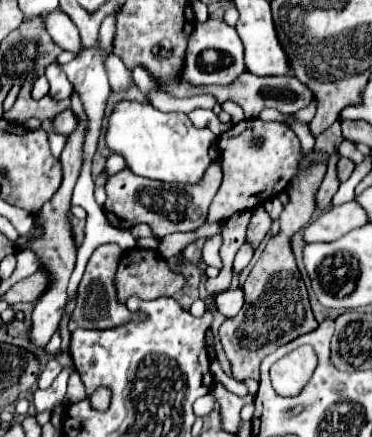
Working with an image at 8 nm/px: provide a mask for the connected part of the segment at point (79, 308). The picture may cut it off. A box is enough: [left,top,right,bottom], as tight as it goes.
[68,245,146,331]

